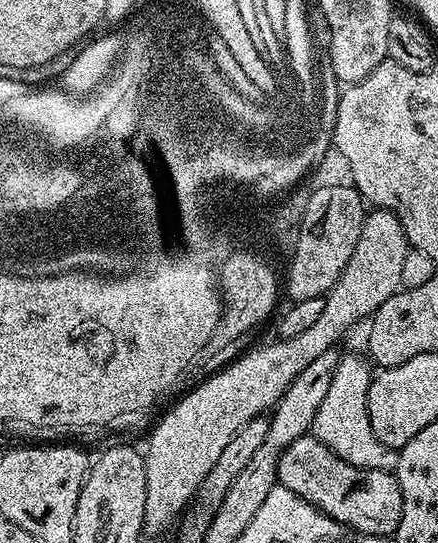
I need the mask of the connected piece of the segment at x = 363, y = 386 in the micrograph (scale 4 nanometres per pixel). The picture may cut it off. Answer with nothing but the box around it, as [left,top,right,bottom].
[311,354,398,471]

